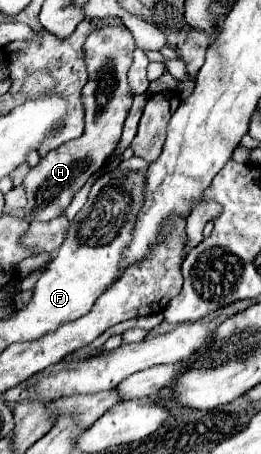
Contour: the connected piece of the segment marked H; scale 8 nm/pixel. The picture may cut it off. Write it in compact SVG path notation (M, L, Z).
M110 20L108 26L94 30L84 44L84 58L88 66L88 82L82 90L84 108L86 108L86 128L84 134L76 140L64 142L56 150L50 150L36 168L28 172L24 178L24 188L28 194L26 212L32 220L48 222L58 218L64 208L70 204L74 192L78 192L86 180L98 172L104 160L114 152L120 142L124 120L130 112L134 94L128 86L128 68L132 66L132 52L136 44L130 30L116 20Z

